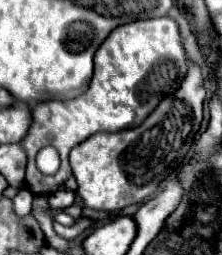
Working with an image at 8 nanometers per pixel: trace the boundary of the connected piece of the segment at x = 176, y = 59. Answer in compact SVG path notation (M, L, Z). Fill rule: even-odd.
M171 17L143 19L143 23L135 21L115 27L115 31L111 31L111 35L97 49L95 73L91 85L83 95L79 95L79 99L37 103L31 109L31 127L27 135L21 139L21 147L27 153L27 175L24 181L27 183L28 190L33 195L43 195L43 197L59 189L75 191L77 183L73 179L69 165L65 165L65 157L69 155L69 151L81 141L85 141L87 137L91 137L93 133L99 131L115 133L115 131L139 127L143 119L153 111L153 107L167 93L173 93L177 89L185 73L187 73L185 49L179 37L179 27ZM165 63L171 63L171 73L167 69L165 85L157 87L157 83L153 83L153 75L157 69L165 67ZM45 145L55 147L61 155L61 167L51 177L39 173L35 167L35 155Z

